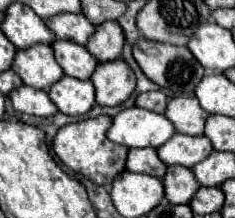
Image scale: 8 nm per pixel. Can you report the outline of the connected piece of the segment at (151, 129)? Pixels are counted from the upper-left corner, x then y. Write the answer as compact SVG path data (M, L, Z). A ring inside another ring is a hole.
M133 106L113 116L113 126L107 132L107 138L127 148L159 148L175 134L175 126L163 114Z

